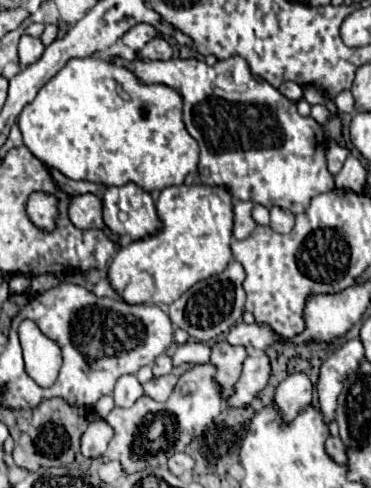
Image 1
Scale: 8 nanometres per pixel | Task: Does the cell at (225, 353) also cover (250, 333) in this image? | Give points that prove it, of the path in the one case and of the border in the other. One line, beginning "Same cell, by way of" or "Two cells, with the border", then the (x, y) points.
Two cells, with the border (224, 339), (226, 340), (226, 342), (228, 342), (228, 344), (244, 346), (244, 348), (250, 351)

